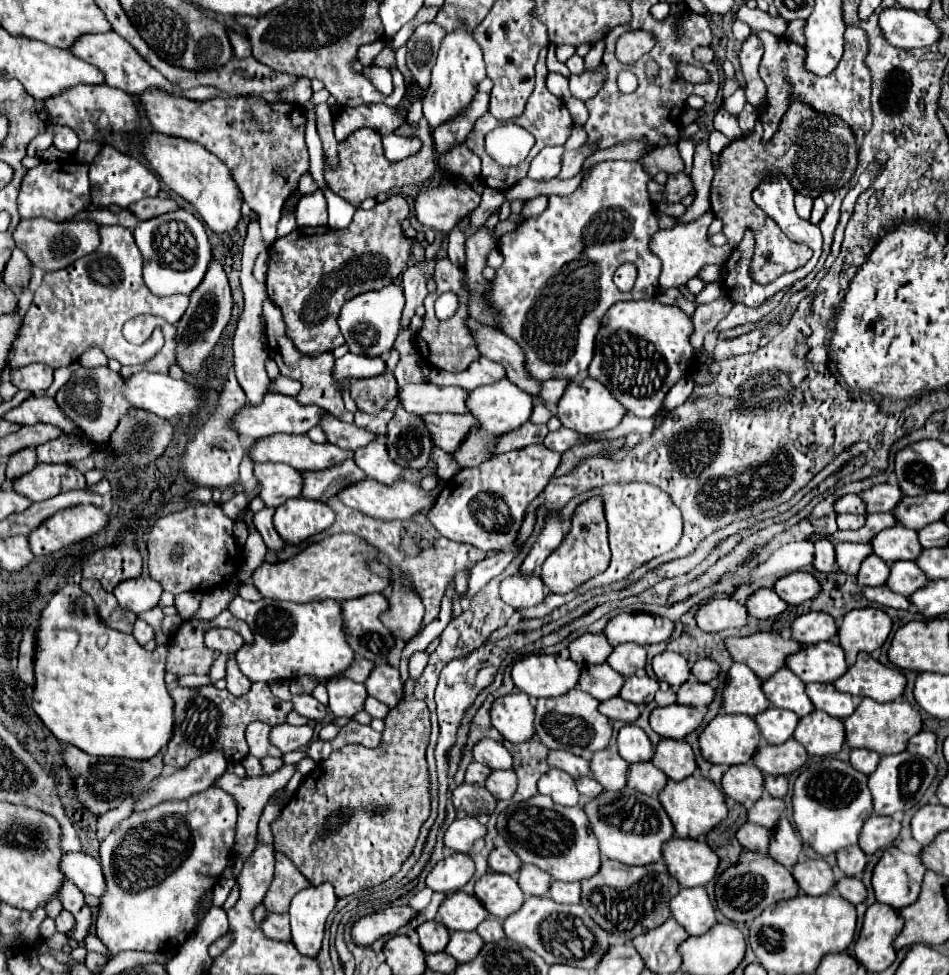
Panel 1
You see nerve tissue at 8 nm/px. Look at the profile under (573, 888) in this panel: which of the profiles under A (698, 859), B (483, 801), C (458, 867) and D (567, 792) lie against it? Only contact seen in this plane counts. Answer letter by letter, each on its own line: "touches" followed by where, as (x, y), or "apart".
A: apart
B: apart
C: apart
D: apart

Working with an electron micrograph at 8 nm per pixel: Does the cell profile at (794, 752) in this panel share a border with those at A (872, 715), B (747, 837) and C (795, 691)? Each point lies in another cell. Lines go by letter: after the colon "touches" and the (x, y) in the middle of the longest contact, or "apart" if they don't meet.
A: apart
B: apart
C: apart

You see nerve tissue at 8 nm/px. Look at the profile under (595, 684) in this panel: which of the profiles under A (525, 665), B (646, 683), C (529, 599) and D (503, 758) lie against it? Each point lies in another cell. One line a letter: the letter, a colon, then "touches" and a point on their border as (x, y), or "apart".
A: touches (578, 677)
B: touches (621, 686)
C: apart
D: apart

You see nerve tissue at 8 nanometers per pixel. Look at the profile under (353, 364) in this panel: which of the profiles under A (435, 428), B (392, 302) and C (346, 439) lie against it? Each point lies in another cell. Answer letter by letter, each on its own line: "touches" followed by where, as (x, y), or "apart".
A: apart
B: touches (365, 354)
C: apart

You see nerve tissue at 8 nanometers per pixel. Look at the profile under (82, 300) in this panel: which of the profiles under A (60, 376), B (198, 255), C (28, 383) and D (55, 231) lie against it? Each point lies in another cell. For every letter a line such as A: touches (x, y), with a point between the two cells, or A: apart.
A: touches (66, 365)
B: touches (142, 273)
C: touches (34, 363)
D: touches (80, 257)

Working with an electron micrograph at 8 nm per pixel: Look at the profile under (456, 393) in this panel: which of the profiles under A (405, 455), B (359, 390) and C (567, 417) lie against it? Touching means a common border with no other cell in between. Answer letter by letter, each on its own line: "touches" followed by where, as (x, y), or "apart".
A: touches (407, 411)
B: touches (395, 394)
C: apart

